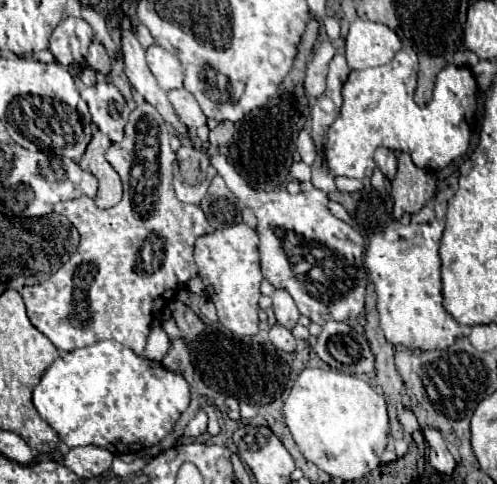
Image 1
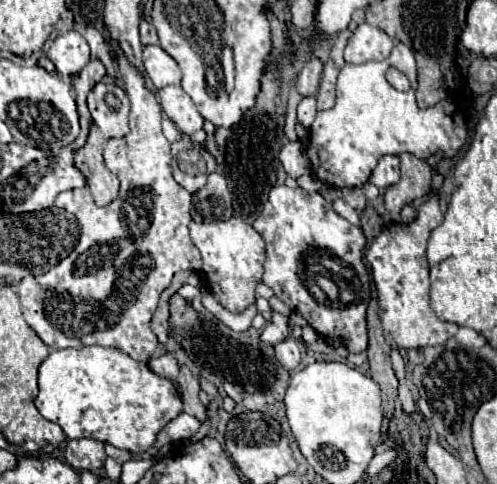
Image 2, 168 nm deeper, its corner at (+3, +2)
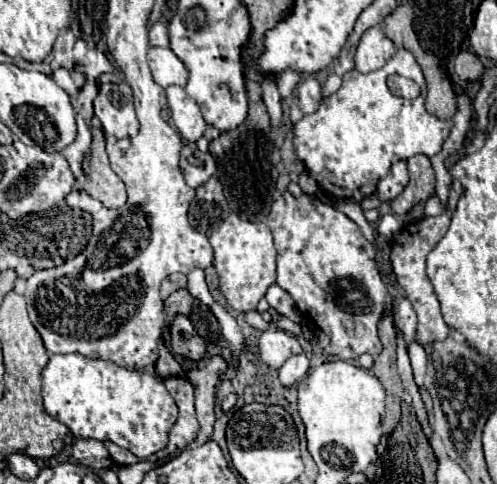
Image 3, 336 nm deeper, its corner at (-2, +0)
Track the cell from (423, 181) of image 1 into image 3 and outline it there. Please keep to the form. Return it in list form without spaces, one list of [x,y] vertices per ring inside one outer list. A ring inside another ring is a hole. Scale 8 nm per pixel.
[[[413,155],[407,159],[409,185],[391,201],[391,209],[397,215],[405,215],[415,203],[429,199],[435,193],[435,173],[425,155]]]

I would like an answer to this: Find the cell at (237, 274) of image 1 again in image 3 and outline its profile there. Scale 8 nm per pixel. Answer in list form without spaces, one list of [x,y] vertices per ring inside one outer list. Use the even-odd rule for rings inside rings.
[[[231,213],[223,225],[211,235],[211,247],[215,251],[213,255],[213,267],[221,273],[219,275],[219,289],[227,303],[237,311],[251,311],[257,307],[259,299],[265,295],[267,287],[275,283],[275,247],[273,247],[273,235],[265,223],[251,223],[239,219],[237,213]]]

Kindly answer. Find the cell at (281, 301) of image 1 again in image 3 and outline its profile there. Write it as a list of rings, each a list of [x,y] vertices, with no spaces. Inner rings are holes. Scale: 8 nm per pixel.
[[[269,327],[259,337],[261,359],[273,369],[279,369],[291,355],[295,355],[299,351],[301,351],[301,345],[299,345],[297,337],[279,327]]]

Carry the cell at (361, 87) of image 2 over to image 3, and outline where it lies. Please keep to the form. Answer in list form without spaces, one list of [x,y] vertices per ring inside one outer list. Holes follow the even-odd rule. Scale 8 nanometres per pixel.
[[[397,49],[397,53],[377,71],[361,73],[361,71],[353,69],[353,71],[345,73],[343,85],[339,87],[339,91],[333,93],[331,97],[323,99],[321,107],[315,113],[305,115],[293,127],[295,143],[297,143],[297,157],[305,163],[305,169],[321,187],[325,187],[325,189],[337,187],[341,197],[351,197],[351,199],[361,201],[363,197],[375,193],[377,181],[383,175],[387,175],[393,161],[409,159],[409,157],[419,155],[419,153],[433,157],[441,151],[443,141],[449,137],[449,133],[453,129],[453,121],[451,119],[439,119],[439,117],[427,113],[423,107],[423,101],[425,101],[423,95],[419,95],[417,99],[403,99],[403,97],[393,95],[387,87],[387,77],[391,73],[397,73],[401,77],[409,77],[413,81],[415,81],[415,73],[417,73],[417,81],[421,83],[421,89],[425,89],[425,79],[423,79],[421,67],[419,67],[417,59],[413,57],[413,53],[407,49]]]

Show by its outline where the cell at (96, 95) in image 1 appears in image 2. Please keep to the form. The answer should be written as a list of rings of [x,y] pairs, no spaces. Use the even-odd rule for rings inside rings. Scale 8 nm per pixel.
[[[96,83],[96,87],[88,93],[88,109],[102,135],[124,137],[128,133],[130,103],[122,87]]]

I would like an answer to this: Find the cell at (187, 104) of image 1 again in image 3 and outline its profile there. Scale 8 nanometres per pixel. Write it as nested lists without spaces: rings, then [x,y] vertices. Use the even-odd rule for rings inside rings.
[[[175,85],[167,87],[167,101],[173,123],[179,129],[181,137],[195,143],[207,127],[199,105],[183,91],[183,87],[175,87]]]

